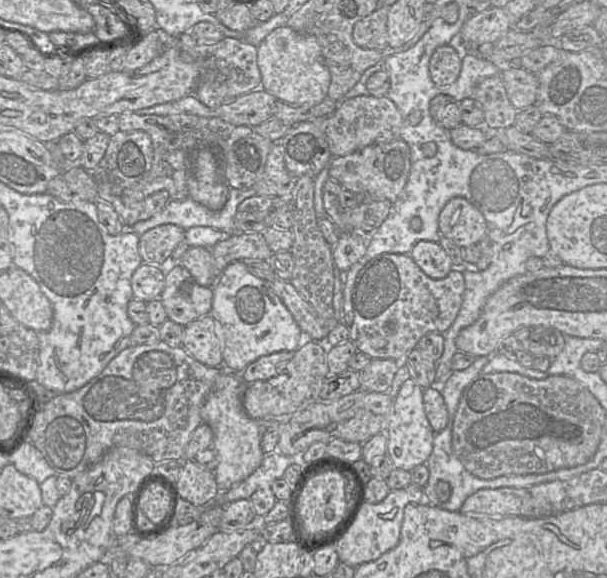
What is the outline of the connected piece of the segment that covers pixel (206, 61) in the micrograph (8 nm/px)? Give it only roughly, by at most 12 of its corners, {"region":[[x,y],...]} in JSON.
{"region":[[232,37],[175,45],[212,110],[262,87],[257,47]]}

